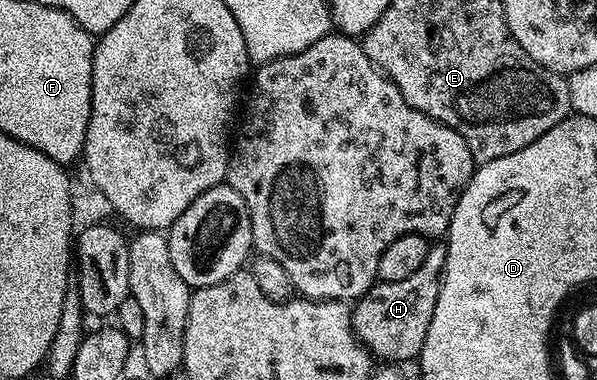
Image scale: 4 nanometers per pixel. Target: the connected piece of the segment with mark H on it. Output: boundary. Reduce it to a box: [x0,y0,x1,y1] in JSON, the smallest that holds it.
[351,245,445,364]

